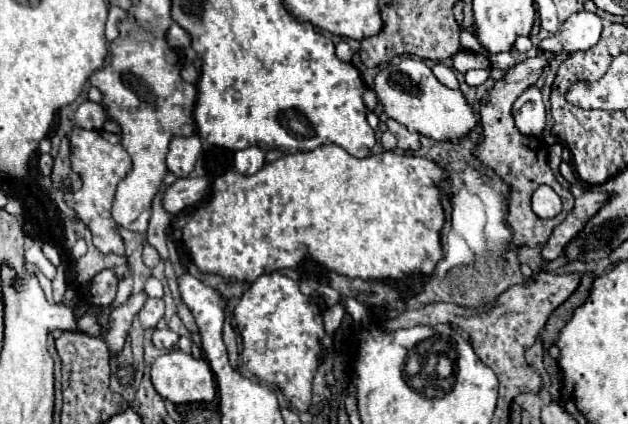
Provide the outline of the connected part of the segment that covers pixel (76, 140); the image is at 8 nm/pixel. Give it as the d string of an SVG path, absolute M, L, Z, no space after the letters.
M73 126L69 136L69 158L73 172L81 176L81 190L73 194L71 208L77 212L79 220L85 222L85 226L91 230L93 244L101 252L125 256L123 240L117 236L117 224L111 218L111 204L115 198L117 184L131 170L131 156L121 146L121 136L105 130L83 130L79 126Z

